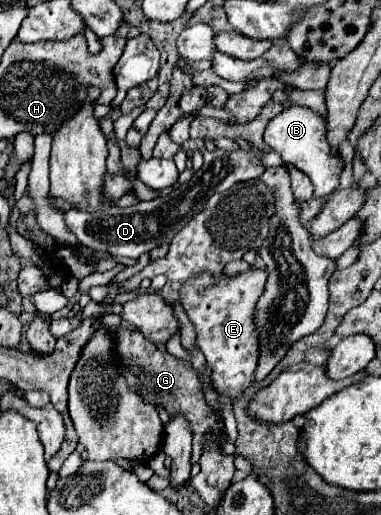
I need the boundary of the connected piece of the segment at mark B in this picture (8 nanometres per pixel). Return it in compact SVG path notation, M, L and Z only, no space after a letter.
M290 106L282 114L270 120L264 140L266 144L282 156L282 160L298 170L302 170L314 184L314 198L324 198L332 194L340 186L340 174L344 170L344 162L340 158L340 152L334 154L334 148L330 148L326 138L326 122L312 112L310 108L302 106Z

